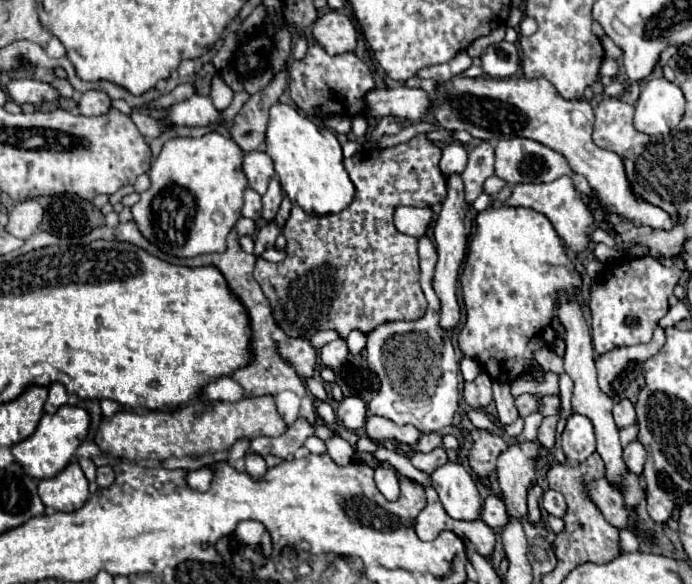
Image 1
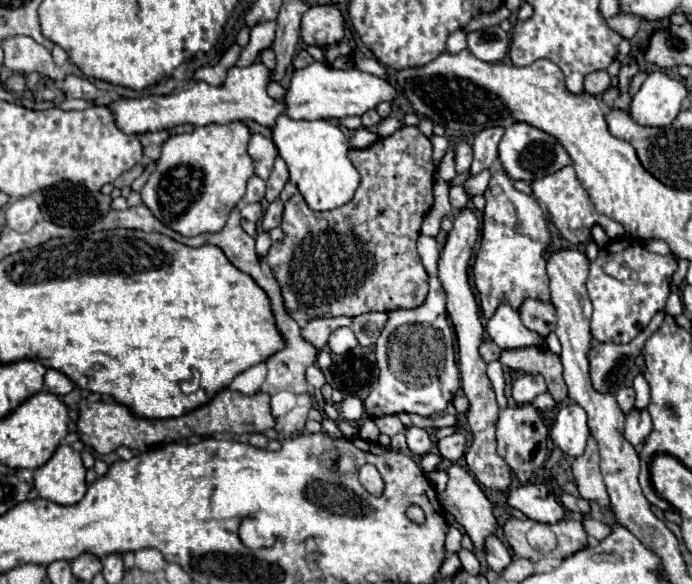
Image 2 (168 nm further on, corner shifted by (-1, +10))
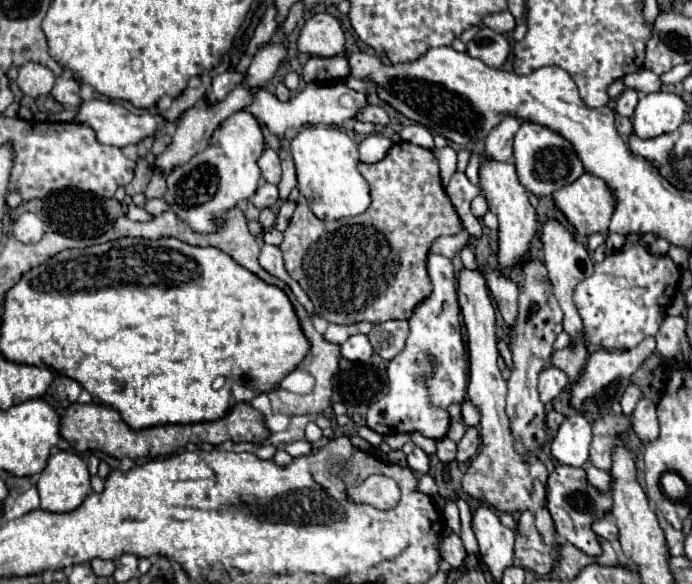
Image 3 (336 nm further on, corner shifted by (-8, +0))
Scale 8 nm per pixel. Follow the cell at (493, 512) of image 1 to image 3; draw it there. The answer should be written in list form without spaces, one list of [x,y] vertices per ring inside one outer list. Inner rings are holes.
[[[557,465],[555,471],[549,475],[547,505],[545,507],[551,513],[557,535],[563,541],[569,541],[571,545],[579,547],[587,555],[599,555],[601,553],[599,537],[591,531],[591,523],[595,519],[603,517],[611,509],[611,503],[613,503],[611,501],[611,491],[607,495],[599,495],[597,489],[593,489],[587,483],[587,477],[585,477],[583,469],[575,469],[575,467],[569,467],[569,465]]]

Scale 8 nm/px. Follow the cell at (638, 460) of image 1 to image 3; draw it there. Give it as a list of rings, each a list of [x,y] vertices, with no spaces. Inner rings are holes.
[[[641,397],[633,415],[631,415],[631,427],[641,443],[651,443],[659,437],[659,425],[657,425],[657,413],[655,405]]]

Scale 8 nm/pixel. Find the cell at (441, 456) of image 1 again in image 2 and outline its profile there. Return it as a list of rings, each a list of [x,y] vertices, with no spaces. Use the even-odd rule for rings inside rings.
[[[456,431],[456,433],[452,433],[450,437],[440,439],[440,441],[438,441],[438,449],[440,449],[440,453],[442,453],[444,459],[456,463],[456,461],[464,455],[466,437],[464,437],[460,431]]]

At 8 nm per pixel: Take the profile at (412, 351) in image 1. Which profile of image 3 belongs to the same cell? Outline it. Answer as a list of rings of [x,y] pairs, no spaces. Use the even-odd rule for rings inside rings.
[[[431,253],[427,259],[427,273],[433,283],[433,293],[415,309],[409,319],[405,349],[391,359],[387,367],[387,395],[369,407],[365,417],[367,427],[381,435],[419,431],[425,437],[441,439],[449,429],[447,407],[451,403],[463,403],[467,395],[465,347],[459,329],[459,305],[455,295],[457,283],[451,259]],[[421,363],[425,363],[425,367]],[[427,367],[429,371],[425,371]]]

